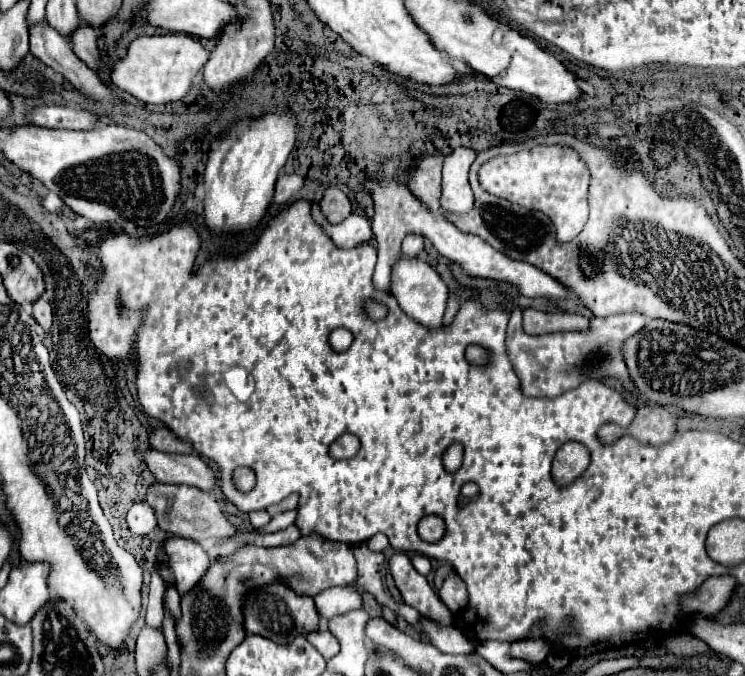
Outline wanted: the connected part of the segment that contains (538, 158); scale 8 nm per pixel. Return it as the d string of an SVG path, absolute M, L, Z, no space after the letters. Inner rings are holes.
M535 145L513 155L499 155L485 161L479 169L481 187L521 207L549 215L555 227L557 243L573 241L587 221L587 189L589 169L573 147L567 145Z

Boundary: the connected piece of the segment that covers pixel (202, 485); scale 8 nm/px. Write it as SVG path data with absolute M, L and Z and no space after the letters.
M145 449L141 453L141 459L147 463L151 475L161 483L191 485L203 491L211 491L215 487L215 473L197 455L177 455Z

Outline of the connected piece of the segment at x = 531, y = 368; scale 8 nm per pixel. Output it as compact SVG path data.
M515 309L509 319L507 329L507 353L513 363L513 369L519 373L521 389L529 397L557 397L569 389L579 387L581 381L589 377L617 377L625 383L625 387L635 393L633 383L627 377L627 367L623 365L623 357L619 349L623 341L645 327L645 315L637 311L617 313L609 317L593 317L591 329L587 331L569 331L569 333L553 333L531 337L521 327L521 313Z

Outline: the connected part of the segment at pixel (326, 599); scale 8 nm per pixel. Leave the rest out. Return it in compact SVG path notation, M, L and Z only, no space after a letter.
M331 587L313 597L315 607L321 617L331 619L333 615L347 613L351 609L361 607L361 595L353 587Z

